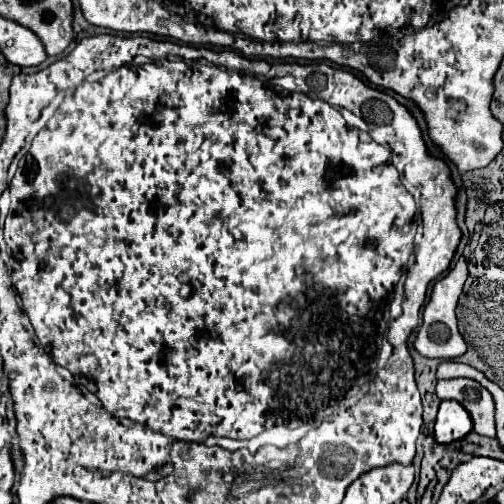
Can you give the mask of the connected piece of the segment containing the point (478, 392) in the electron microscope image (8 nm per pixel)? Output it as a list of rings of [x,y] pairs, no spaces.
[[[454,378],[454,380],[438,380],[436,394],[440,400],[456,400],[460,402],[474,420],[474,432],[480,436],[496,436],[494,424],[494,398],[482,384],[470,378]]]

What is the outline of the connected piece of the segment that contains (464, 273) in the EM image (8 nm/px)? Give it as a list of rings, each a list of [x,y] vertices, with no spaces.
[[[460,258],[456,262],[456,266],[444,278],[440,278],[434,284],[430,302],[426,304],[424,314],[422,314],[422,326],[420,326],[416,340],[414,340],[414,348],[422,356],[428,356],[428,358],[458,358],[466,352],[466,342],[464,342],[462,334],[458,332],[458,324],[456,324],[456,306],[458,306],[466,278],[468,278],[468,268],[466,268],[464,258]]]

